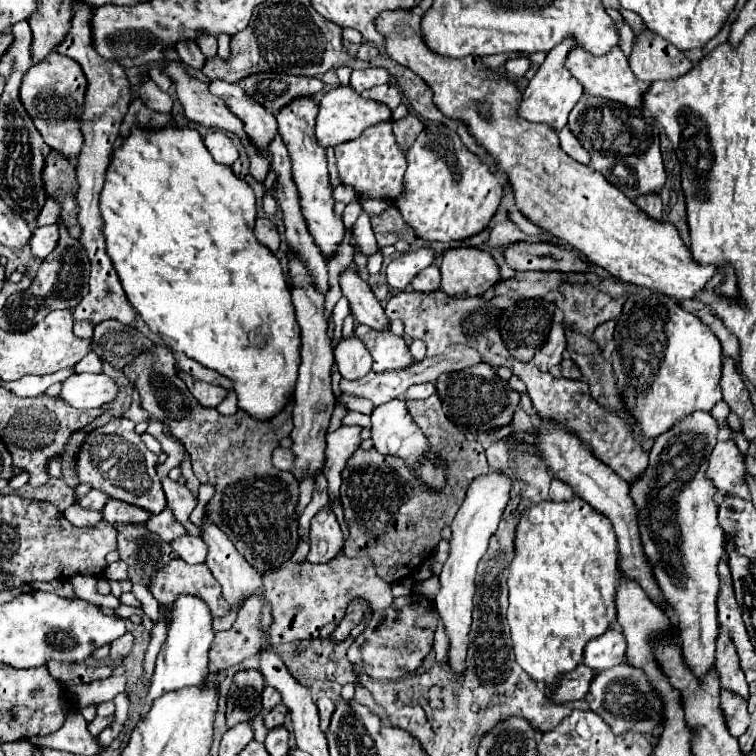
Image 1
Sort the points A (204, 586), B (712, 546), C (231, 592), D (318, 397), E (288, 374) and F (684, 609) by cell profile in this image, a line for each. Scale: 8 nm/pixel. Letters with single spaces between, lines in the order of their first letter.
A
B F
C
D
E

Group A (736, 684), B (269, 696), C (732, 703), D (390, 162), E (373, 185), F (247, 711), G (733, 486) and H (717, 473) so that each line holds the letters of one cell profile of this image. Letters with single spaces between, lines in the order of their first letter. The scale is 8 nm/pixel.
A
B
C
D E
F
G H

